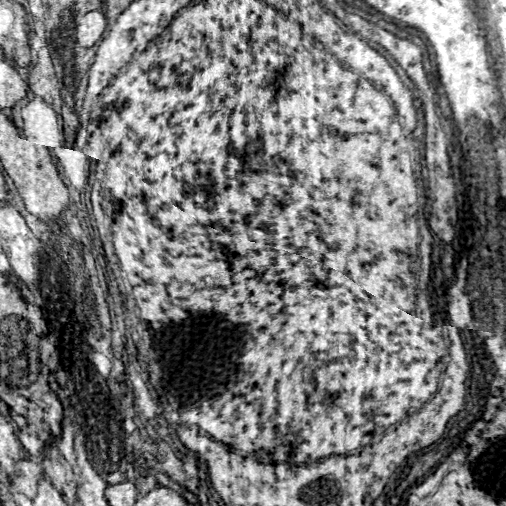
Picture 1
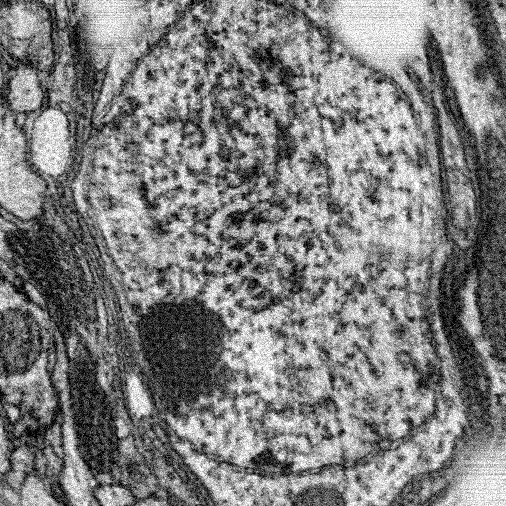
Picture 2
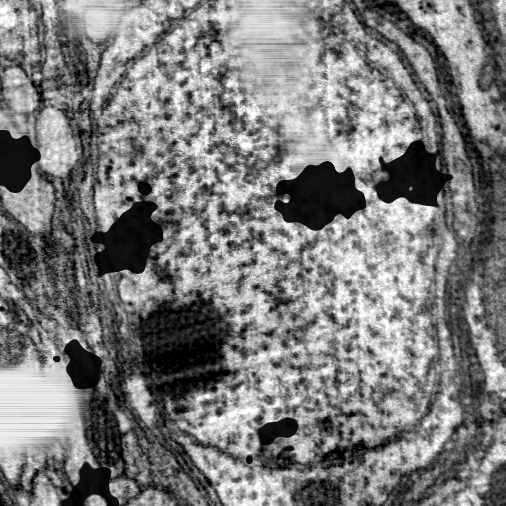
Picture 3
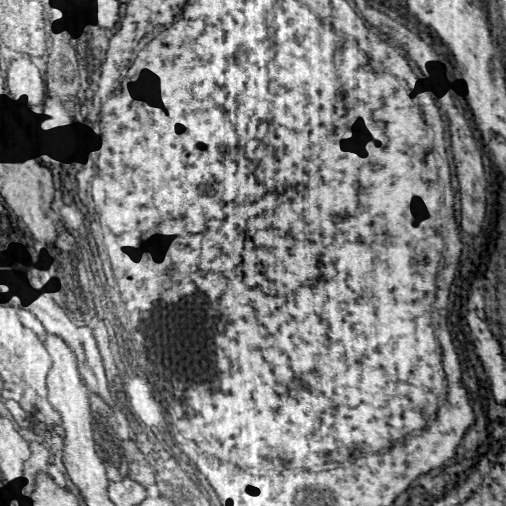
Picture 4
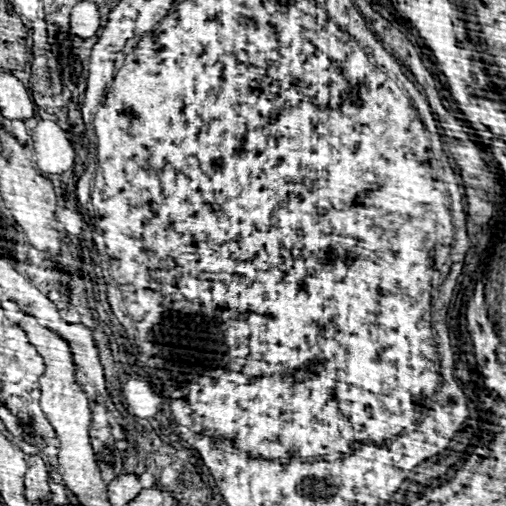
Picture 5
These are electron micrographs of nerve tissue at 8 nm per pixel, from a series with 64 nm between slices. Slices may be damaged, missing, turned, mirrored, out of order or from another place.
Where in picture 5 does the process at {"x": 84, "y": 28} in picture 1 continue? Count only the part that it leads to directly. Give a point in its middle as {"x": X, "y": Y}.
{"x": 85, "y": 17}

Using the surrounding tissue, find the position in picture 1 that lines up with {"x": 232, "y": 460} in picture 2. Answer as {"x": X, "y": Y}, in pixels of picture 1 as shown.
{"x": 234, "y": 447}

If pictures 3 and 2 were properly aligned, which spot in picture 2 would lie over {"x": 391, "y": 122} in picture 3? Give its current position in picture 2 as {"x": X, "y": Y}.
{"x": 389, "y": 120}

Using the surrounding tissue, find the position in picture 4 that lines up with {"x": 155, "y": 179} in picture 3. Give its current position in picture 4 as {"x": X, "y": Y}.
{"x": 160, "y": 170}

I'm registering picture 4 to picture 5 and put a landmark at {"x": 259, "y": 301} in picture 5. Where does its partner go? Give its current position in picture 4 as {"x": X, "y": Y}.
{"x": 245, "y": 299}

